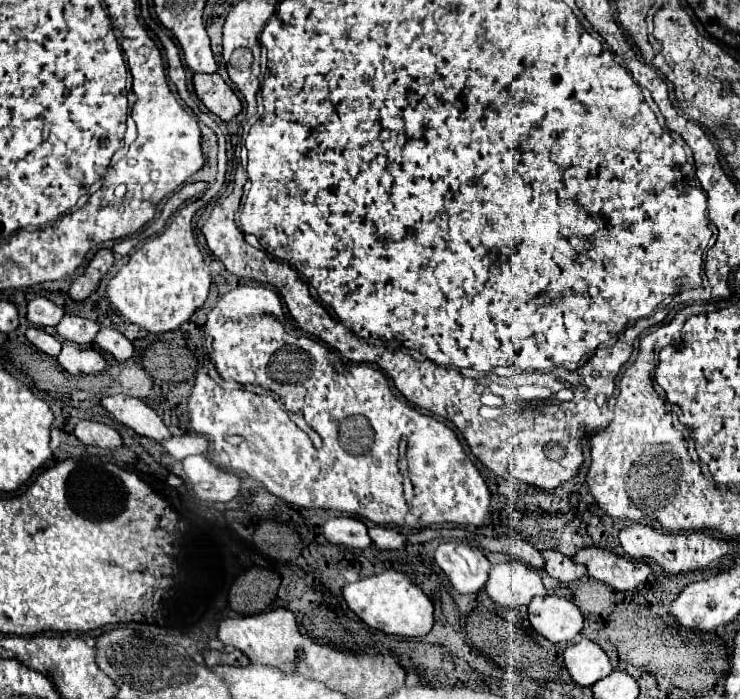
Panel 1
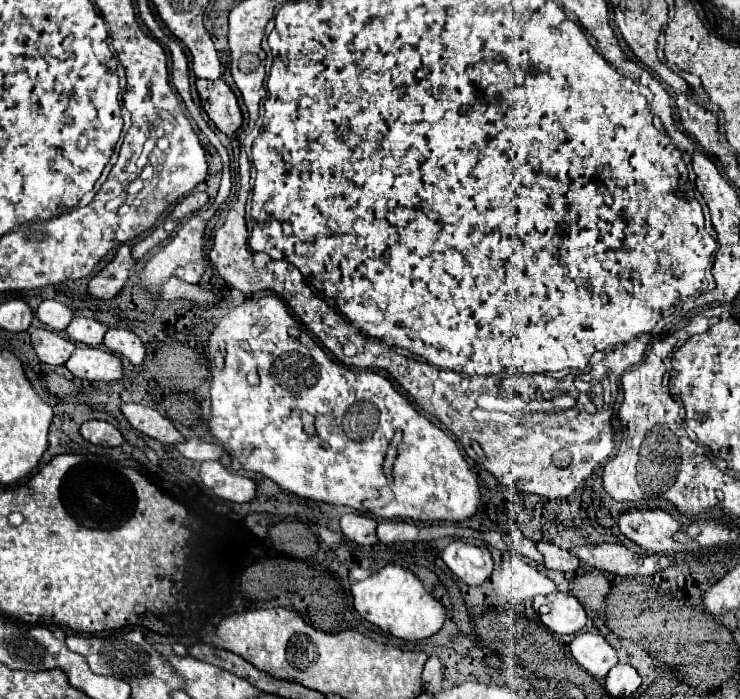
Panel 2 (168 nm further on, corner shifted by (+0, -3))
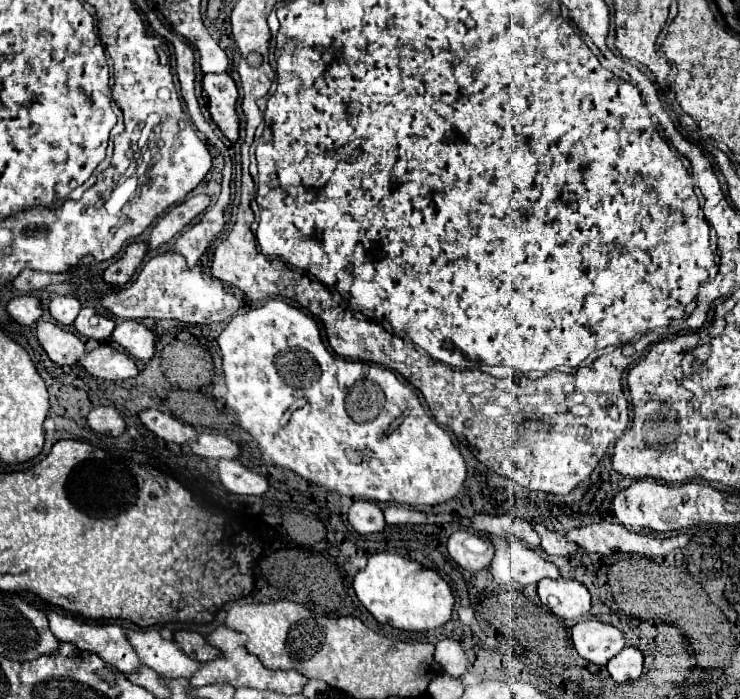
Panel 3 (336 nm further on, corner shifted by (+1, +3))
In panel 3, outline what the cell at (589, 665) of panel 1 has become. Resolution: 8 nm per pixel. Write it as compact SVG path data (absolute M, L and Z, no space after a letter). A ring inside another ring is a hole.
M594 620L578 622L570 630L570 638L576 652L584 660L594 662L598 666L606 666L608 660L614 658L626 646L624 636L618 628Z

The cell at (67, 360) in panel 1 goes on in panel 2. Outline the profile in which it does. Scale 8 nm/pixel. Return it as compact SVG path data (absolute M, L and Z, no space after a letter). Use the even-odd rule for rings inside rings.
M77 348L67 360L67 370L81 380L115 382L123 378L123 362L117 354L99 348Z

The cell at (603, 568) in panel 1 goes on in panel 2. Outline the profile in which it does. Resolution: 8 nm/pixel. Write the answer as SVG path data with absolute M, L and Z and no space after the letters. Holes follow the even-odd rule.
M585 544L571 550L585 564L619 576L649 576L671 564L669 556L639 556L623 544Z

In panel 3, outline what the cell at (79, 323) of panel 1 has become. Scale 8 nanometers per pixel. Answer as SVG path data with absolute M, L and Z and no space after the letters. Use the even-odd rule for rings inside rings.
M82 308L78 318L74 320L74 328L78 334L86 336L86 338L94 338L94 340L106 340L110 338L112 330L116 328L116 322L110 318L104 318L100 314L96 314L94 308Z

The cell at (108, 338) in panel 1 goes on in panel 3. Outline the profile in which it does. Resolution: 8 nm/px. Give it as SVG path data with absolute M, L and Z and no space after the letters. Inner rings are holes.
M138 320L120 322L110 338L136 360L148 362L154 356L154 334Z

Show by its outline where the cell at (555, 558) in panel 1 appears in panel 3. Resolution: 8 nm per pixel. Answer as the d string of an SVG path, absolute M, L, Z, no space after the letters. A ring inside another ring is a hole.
M536 524L534 530L542 538L542 550L546 554L552 554L552 556L570 556L570 554L574 554L578 550L576 544L570 544L562 534L552 532L552 530L544 528L542 524Z

